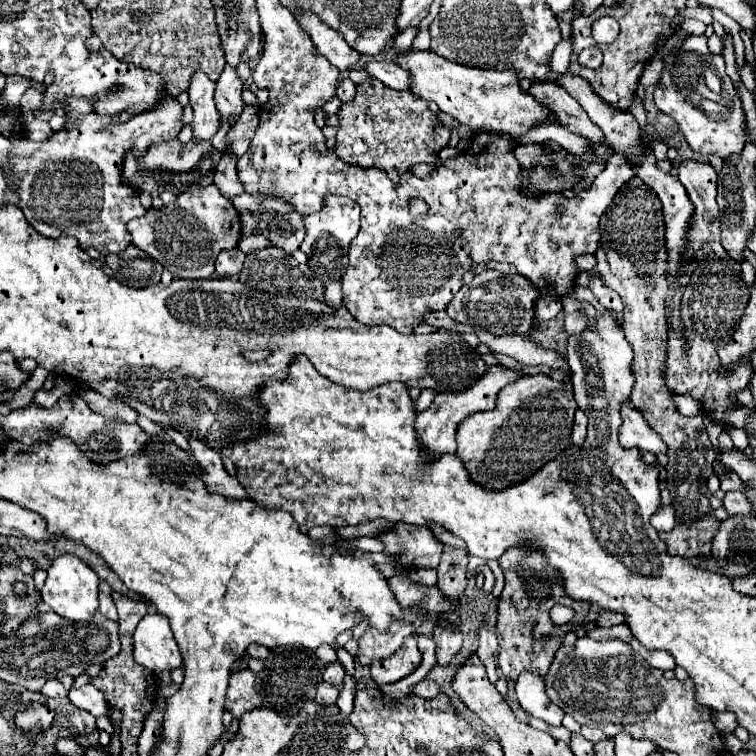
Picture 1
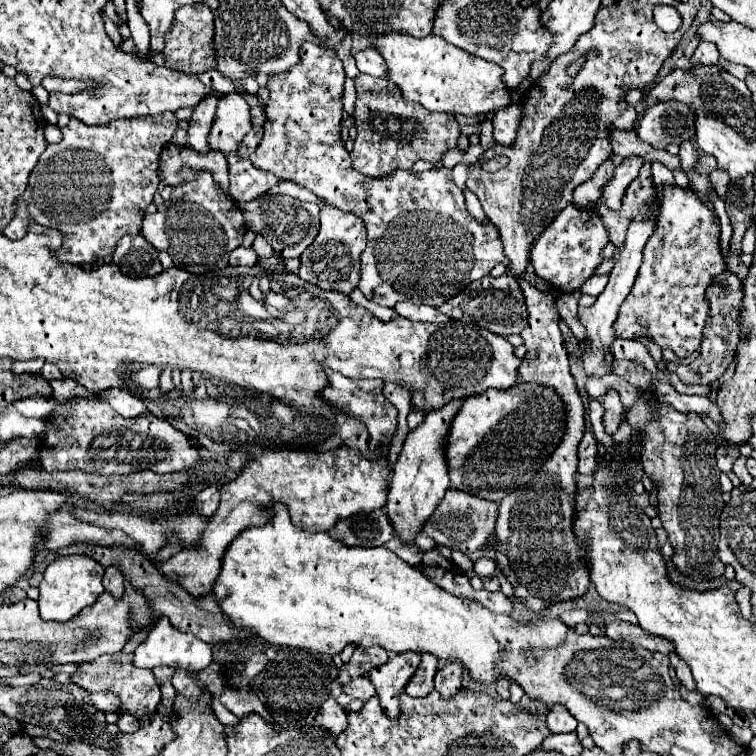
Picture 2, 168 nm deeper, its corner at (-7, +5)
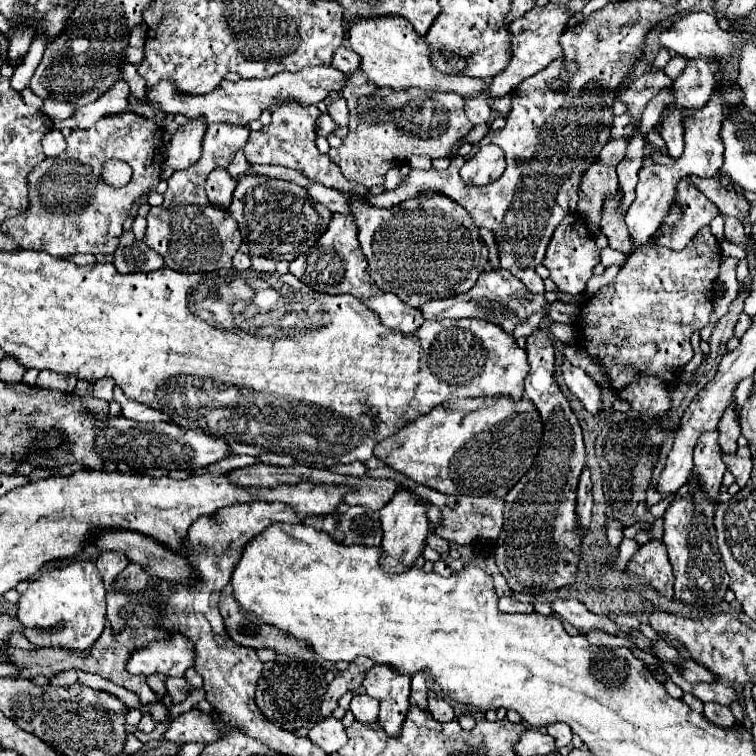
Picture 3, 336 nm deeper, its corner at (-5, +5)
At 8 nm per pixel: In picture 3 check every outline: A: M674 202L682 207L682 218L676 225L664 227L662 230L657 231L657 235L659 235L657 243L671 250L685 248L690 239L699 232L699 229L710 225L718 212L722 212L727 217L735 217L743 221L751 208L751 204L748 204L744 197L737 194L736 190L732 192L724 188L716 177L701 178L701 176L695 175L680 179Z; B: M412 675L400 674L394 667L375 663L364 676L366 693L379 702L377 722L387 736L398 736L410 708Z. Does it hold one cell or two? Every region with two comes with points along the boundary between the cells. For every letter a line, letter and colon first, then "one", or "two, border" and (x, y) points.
A: two, border (686, 178), (703, 194), (719, 211)
B: one

